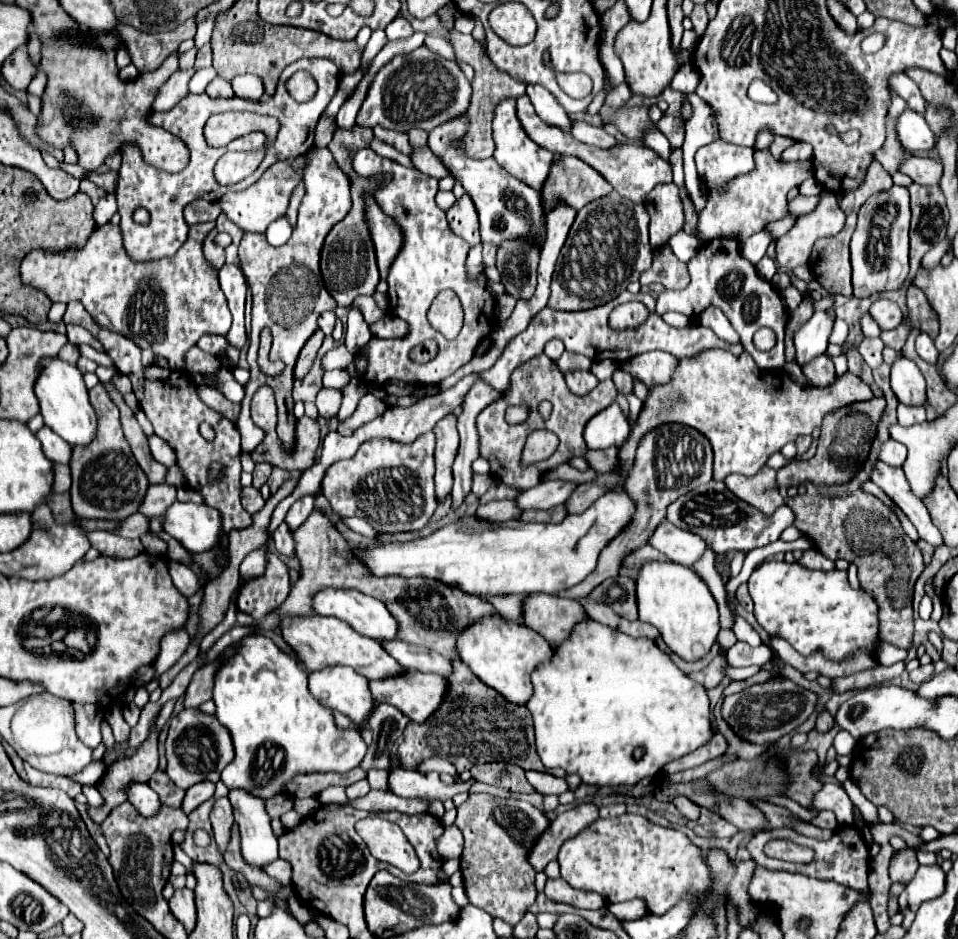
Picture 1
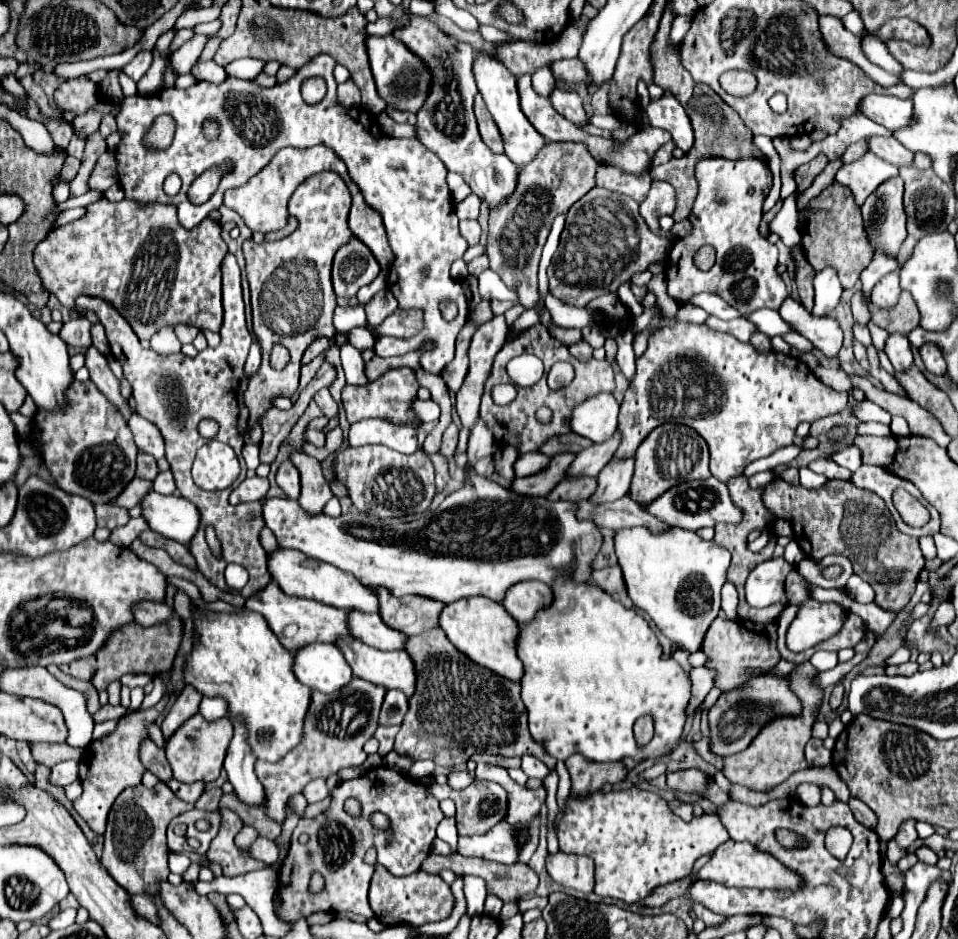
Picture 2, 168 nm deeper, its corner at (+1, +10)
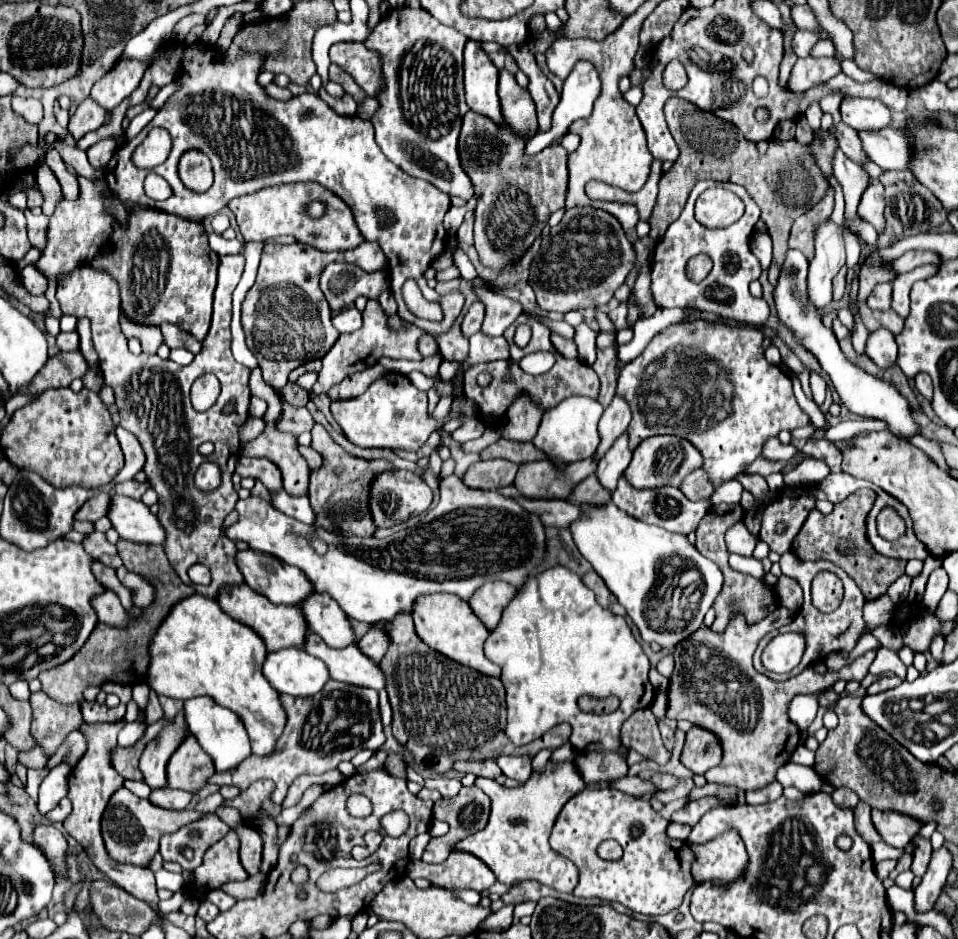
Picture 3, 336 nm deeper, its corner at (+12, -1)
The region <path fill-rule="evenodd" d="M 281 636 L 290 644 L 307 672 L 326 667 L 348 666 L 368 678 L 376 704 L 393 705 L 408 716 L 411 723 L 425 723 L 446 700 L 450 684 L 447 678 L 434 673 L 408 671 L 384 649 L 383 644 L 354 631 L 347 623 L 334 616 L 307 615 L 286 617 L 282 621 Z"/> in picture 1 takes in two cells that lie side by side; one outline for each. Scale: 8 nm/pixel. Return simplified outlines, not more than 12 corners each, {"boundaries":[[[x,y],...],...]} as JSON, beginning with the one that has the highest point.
{"boundaries":[[[334,616],[286,617],[307,672],[348,666],[369,681],[406,670]],[[408,671],[369,681],[376,704],[393,705],[425,723],[450,684],[434,673]]]}

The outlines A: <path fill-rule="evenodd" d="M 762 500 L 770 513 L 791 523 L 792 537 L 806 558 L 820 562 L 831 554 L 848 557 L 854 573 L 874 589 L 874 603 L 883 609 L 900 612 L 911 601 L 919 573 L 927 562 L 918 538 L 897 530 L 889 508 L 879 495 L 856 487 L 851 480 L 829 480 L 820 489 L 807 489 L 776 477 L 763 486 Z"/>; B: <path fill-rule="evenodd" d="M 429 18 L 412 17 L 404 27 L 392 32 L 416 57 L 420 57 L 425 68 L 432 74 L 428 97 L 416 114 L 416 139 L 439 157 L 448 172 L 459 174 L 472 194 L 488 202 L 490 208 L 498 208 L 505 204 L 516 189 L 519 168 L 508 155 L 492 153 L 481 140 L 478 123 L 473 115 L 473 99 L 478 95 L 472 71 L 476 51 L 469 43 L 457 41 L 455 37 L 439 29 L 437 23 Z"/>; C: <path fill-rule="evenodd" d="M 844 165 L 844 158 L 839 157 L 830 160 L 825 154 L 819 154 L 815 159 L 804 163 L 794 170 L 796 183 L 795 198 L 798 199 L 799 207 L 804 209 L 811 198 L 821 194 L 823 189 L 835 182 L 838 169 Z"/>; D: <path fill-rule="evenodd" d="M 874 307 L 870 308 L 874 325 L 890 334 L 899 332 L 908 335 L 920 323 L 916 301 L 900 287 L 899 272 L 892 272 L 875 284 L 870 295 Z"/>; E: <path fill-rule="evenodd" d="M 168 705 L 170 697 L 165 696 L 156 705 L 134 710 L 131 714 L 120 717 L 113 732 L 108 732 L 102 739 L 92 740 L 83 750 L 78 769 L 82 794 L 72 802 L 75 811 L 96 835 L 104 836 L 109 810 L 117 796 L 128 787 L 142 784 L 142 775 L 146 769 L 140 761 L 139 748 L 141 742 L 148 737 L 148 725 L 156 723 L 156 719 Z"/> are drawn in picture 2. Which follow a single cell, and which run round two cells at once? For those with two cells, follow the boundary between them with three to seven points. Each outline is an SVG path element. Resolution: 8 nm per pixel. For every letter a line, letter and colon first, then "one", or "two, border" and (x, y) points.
A: one
B: one
C: two, border (829, 159), (822, 171), (799, 196), (798, 200)
D: two, border (902, 291), (898, 296), (897, 302), (890, 308), (885, 309), (874, 306)
E: one

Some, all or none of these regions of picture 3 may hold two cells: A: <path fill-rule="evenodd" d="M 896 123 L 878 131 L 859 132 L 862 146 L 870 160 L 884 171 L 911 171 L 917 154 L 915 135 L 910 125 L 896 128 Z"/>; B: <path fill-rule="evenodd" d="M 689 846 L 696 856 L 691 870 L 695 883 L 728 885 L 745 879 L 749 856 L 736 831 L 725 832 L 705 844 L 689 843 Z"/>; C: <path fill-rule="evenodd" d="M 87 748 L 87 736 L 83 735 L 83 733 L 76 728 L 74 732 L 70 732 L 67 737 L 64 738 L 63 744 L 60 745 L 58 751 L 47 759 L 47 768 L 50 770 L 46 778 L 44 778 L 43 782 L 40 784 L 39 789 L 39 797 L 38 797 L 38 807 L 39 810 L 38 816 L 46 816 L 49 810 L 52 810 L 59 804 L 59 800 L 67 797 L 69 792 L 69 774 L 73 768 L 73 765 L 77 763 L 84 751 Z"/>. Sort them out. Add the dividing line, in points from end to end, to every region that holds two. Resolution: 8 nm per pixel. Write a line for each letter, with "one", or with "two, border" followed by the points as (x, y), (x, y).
A: one
B: one
C: two, border (72, 766), (64, 758), (49, 769)

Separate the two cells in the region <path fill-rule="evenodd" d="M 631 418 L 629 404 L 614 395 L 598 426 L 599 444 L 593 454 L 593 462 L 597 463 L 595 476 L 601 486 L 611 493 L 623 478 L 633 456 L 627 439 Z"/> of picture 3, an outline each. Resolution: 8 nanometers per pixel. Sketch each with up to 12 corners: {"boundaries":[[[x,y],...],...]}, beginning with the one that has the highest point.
{"boundaries":[[[618,395],[604,409],[593,454],[600,463],[616,439],[627,433],[629,404]],[[627,433],[597,463],[595,476],[606,491],[615,491],[630,464]]]}

